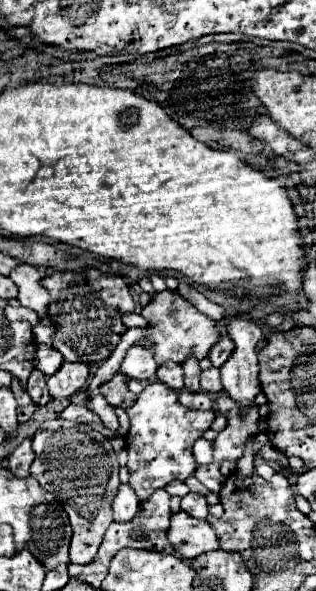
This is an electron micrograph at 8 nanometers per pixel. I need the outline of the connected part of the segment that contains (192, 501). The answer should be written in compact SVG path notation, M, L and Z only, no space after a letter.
M186 494L180 502L180 508L190 514L192 518L208 518L208 504L206 498L200 494Z

